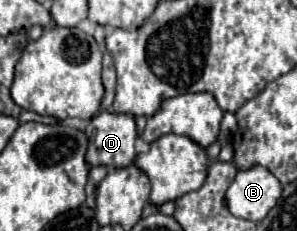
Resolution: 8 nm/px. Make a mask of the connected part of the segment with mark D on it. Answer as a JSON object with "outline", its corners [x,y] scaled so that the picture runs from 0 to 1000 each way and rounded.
{"outline":[[[333,489],[286,558],[300,602],[286,697],[300,723],[434,723],[455,697],[455,515],[394,489]]]}

